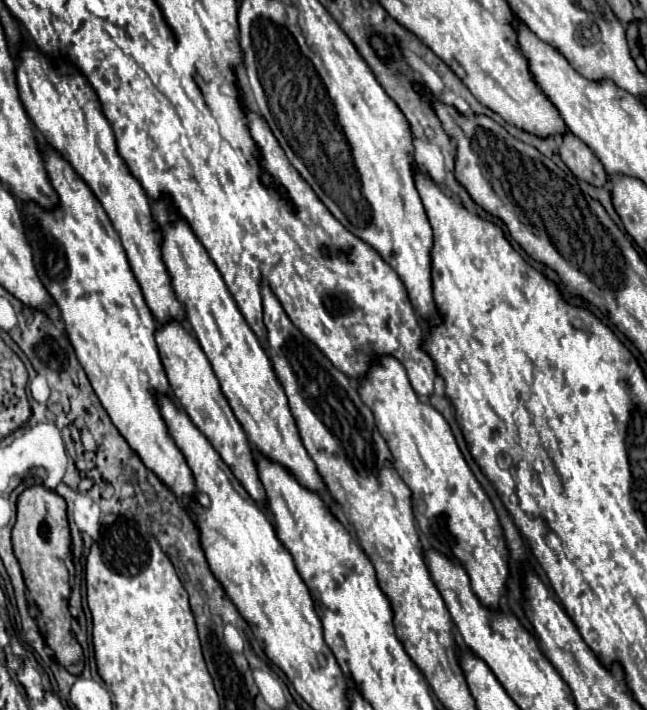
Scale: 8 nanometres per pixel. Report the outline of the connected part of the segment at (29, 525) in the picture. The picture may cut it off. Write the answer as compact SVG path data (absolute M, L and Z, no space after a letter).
M31 486L19 496L17 522L13 526L13 550L21 564L29 598L37 606L37 624L47 646L55 652L57 662L65 670L79 676L83 670L83 650L71 630L67 630L67 626L71 626L71 586L65 558L71 552L71 532L67 522L67 504L57 492L47 490L43 486Z

